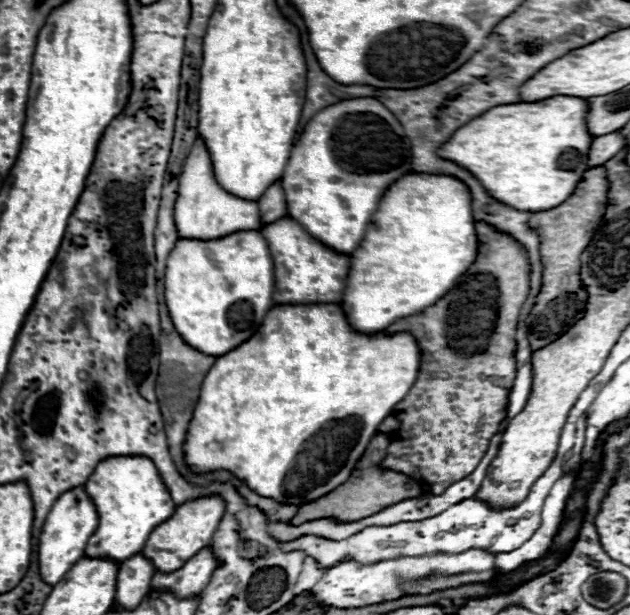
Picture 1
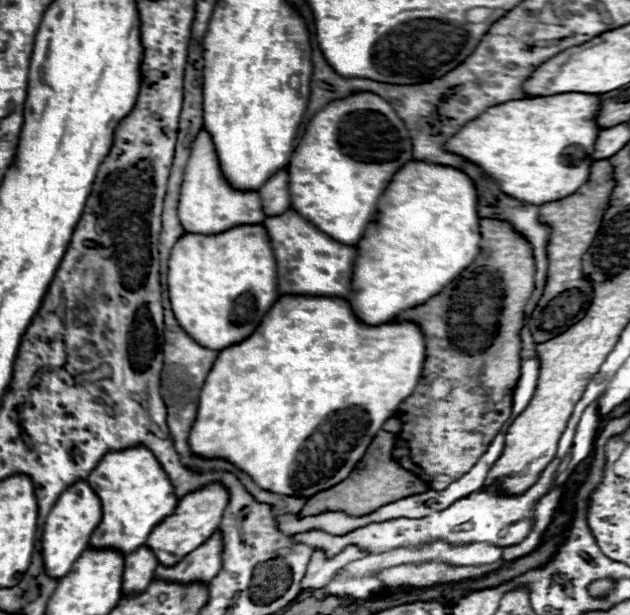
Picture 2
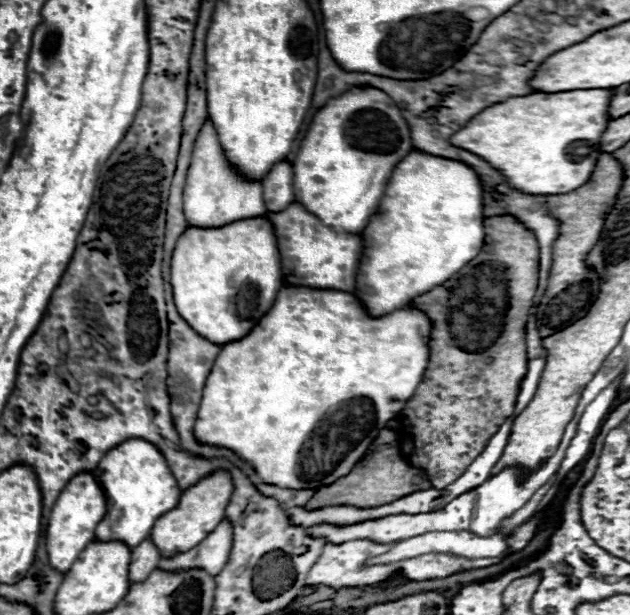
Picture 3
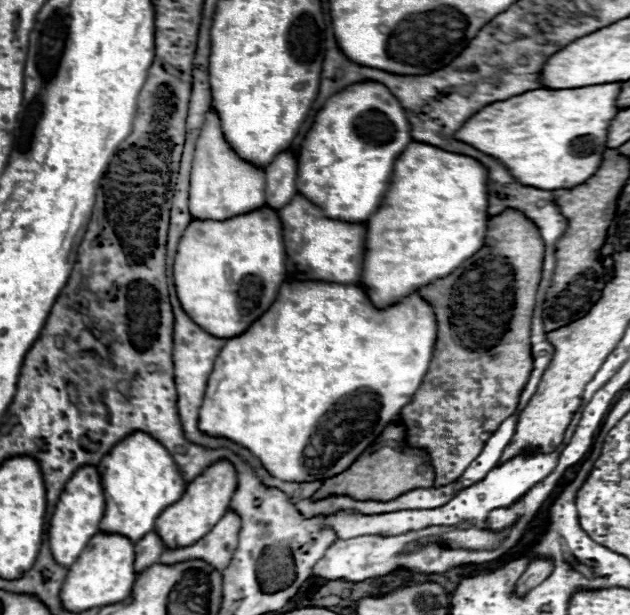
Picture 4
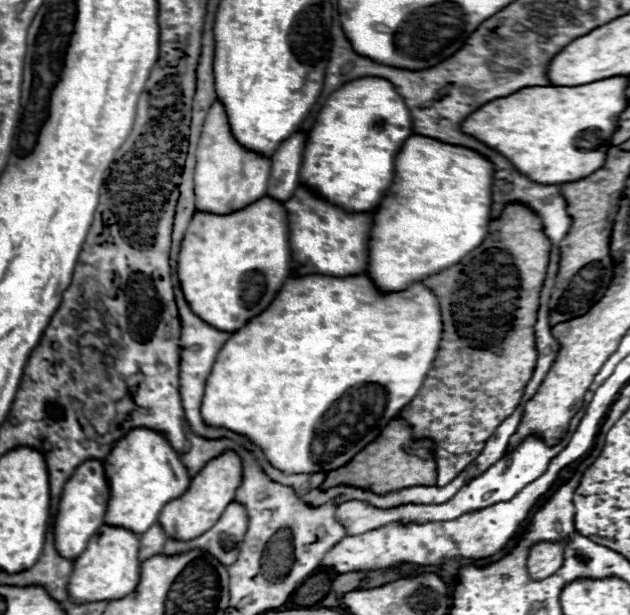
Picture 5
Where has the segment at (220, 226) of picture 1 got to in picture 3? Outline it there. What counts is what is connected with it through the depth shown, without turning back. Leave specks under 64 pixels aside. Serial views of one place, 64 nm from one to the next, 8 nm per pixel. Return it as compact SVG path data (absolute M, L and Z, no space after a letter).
M210 118L204 122L204 128L196 138L184 190L184 214L188 216L190 226L222 226L266 214L262 180L246 180L238 174L238 170L228 162Z

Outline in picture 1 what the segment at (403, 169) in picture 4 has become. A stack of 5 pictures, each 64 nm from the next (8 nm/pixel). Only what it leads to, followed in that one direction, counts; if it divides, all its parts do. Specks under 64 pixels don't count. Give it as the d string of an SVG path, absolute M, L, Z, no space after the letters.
M408 172L400 176L388 192L384 192L376 214L372 216L364 240L356 252L352 252L352 268L348 272L348 288L344 290L342 308L348 316L348 322L360 332L380 332L392 322L420 312L426 306L432 306L460 274L472 264L478 252L476 222L472 216L472 194L468 186L448 174L426 174L426 172Z

